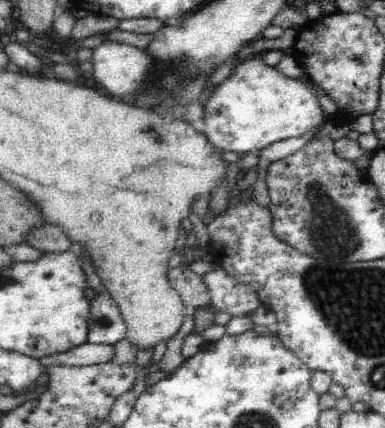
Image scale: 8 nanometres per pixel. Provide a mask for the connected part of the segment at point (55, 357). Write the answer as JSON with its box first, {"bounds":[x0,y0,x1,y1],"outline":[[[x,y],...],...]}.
{"bounds":[38,343,115,367],"outline":[[[82,343],[69,351],[54,353],[45,357],[38,357],[40,364],[49,365],[70,365],[71,367],[83,367],[110,362],[115,355],[112,345],[101,345],[97,343]]]}

